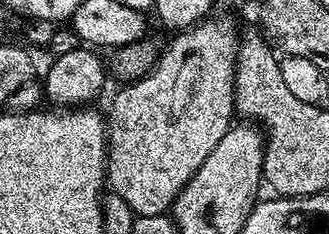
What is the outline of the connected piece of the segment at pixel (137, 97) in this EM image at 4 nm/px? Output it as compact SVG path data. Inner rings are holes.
M214 16L212 19L202 20L200 23L176 34L177 37L169 46L164 46L156 65L150 69L149 74L140 77L138 81L131 81L120 86L121 90L113 97L113 106L107 112L107 185L112 192L119 195L119 199L127 202L127 207L137 217L159 217L168 214L173 208L173 201L183 191L183 187L203 167L203 159L219 147L219 139L227 135L227 131L234 124L235 110L233 107L233 72L237 66L237 46L239 44L239 29L227 17Z

